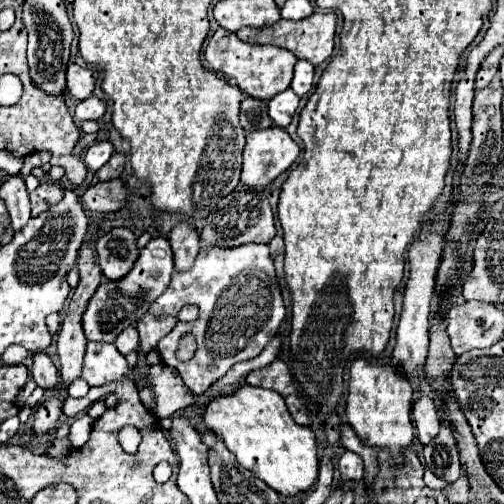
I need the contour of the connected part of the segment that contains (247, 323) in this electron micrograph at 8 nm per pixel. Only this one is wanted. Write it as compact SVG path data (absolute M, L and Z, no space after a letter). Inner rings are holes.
M204 245L188 271L174 271L168 289L150 305L148 312L152 315L168 314L177 317L184 305L196 305L200 309L198 319L192 323L178 321L174 329L164 339L160 339L158 351L162 361L180 373L184 385L194 395L202 395L210 385L224 377L234 363L260 355L284 319L284 299L268 245ZM184 333L192 333L198 343L198 351L188 363L176 359L178 341Z

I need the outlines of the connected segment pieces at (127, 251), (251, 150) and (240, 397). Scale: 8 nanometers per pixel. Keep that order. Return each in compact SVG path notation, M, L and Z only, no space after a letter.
M114 227L108 233L102 233L96 241L98 265L108 281L122 279L128 275L128 269L134 267L138 259L136 237L128 227Z
M276 125L246 133L242 183L248 187L266 187L284 173L298 157L300 147L286 129Z
M242 385L234 395L214 399L204 409L204 423L226 443L240 465L280 495L304 493L318 479L316 437L310 427L302 427L292 419L284 397L276 391Z

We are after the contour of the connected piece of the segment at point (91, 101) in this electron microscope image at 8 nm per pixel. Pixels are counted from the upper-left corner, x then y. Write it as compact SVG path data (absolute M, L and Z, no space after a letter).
M88 97L76 105L76 119L86 121L86 119L102 119L106 113L106 101L98 97Z

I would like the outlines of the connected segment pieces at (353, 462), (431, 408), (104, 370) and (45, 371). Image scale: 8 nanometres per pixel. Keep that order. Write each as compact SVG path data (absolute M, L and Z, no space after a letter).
M344 453L338 461L338 469L342 473L342 479L346 481L360 481L364 473L364 463L362 457L356 453Z
M420 395L414 401L412 417L414 417L414 425L416 425L418 439L422 441L422 445L430 443L438 435L438 429L440 429L438 411L436 411L436 405L430 395Z
M88 341L82 365L82 379L88 385L106 385L112 379L122 379L128 371L124 355L118 353L114 343Z
M46 353L32 355L32 379L42 389L60 389L60 371L52 365L52 359Z

